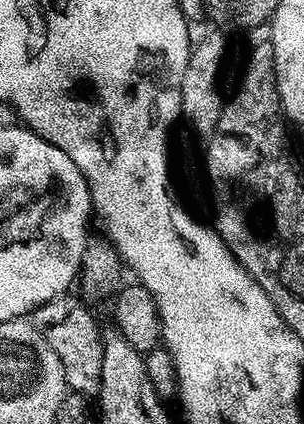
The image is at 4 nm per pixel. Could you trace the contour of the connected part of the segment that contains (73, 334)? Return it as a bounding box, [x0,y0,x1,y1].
[32,297,104,398]

